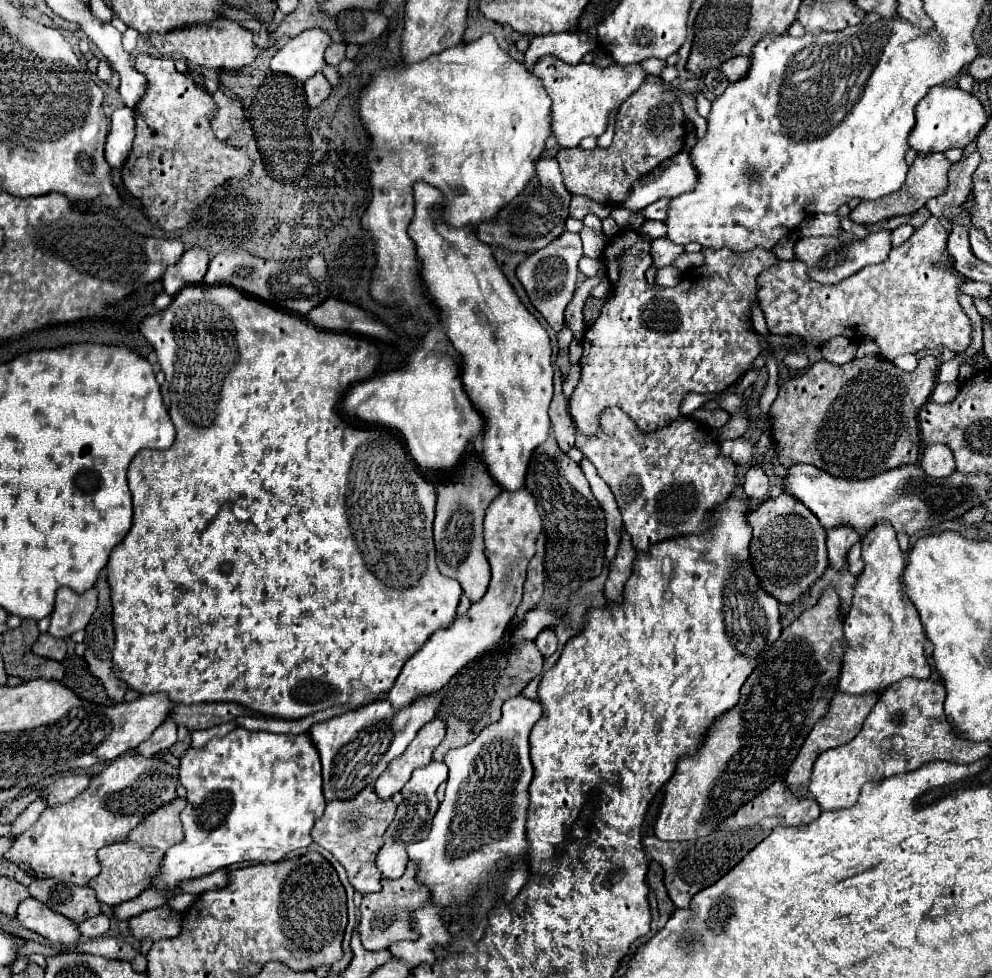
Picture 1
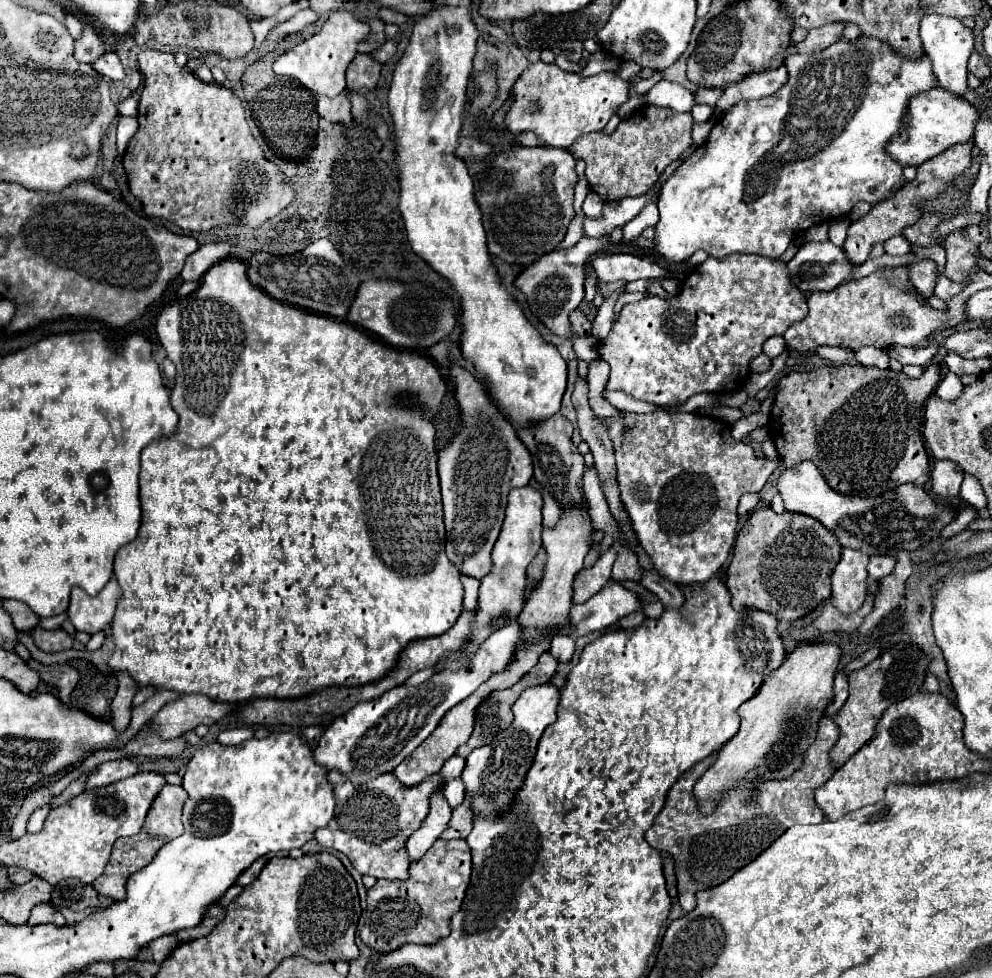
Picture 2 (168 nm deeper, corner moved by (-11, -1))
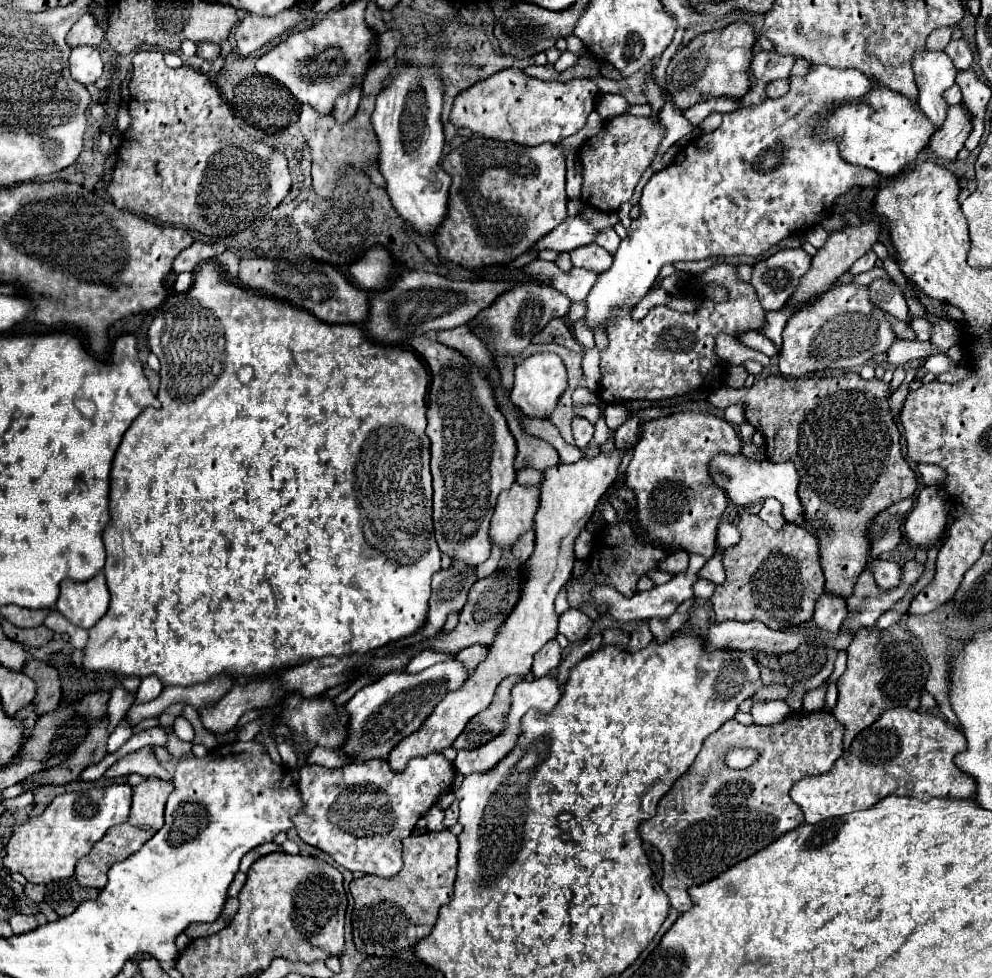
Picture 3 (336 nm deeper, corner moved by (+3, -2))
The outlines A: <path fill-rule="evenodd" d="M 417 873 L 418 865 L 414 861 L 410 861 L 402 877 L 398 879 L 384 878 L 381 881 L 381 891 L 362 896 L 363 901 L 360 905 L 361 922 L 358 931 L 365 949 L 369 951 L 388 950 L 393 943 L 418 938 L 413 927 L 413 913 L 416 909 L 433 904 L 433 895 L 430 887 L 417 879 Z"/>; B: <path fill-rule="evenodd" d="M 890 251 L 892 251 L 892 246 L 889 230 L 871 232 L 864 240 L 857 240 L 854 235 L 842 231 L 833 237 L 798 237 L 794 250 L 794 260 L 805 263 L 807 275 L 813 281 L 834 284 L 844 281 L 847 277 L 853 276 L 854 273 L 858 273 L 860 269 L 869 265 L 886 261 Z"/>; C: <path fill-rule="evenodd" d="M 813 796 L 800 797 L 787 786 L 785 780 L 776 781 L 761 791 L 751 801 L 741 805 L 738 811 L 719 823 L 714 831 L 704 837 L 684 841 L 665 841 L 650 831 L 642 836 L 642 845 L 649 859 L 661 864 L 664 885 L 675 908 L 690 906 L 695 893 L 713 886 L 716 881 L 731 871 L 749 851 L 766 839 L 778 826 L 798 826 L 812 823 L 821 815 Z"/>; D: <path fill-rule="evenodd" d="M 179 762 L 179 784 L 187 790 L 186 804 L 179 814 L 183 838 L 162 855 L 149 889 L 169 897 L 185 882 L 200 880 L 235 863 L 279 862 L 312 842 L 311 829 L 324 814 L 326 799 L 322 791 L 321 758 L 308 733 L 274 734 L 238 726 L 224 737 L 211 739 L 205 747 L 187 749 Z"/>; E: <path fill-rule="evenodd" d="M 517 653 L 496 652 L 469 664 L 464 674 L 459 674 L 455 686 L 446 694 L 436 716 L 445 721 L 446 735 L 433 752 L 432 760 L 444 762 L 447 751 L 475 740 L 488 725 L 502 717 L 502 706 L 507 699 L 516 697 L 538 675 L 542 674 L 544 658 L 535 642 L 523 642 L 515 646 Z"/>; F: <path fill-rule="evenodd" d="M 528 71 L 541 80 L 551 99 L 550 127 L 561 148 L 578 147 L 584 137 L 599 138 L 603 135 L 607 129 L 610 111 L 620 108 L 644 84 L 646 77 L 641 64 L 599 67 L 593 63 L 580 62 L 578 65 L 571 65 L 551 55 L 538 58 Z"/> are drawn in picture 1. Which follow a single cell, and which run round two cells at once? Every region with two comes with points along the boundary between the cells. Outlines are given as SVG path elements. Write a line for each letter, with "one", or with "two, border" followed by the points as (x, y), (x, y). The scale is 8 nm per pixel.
A: one
B: one
C: one
D: one
E: one
F: one

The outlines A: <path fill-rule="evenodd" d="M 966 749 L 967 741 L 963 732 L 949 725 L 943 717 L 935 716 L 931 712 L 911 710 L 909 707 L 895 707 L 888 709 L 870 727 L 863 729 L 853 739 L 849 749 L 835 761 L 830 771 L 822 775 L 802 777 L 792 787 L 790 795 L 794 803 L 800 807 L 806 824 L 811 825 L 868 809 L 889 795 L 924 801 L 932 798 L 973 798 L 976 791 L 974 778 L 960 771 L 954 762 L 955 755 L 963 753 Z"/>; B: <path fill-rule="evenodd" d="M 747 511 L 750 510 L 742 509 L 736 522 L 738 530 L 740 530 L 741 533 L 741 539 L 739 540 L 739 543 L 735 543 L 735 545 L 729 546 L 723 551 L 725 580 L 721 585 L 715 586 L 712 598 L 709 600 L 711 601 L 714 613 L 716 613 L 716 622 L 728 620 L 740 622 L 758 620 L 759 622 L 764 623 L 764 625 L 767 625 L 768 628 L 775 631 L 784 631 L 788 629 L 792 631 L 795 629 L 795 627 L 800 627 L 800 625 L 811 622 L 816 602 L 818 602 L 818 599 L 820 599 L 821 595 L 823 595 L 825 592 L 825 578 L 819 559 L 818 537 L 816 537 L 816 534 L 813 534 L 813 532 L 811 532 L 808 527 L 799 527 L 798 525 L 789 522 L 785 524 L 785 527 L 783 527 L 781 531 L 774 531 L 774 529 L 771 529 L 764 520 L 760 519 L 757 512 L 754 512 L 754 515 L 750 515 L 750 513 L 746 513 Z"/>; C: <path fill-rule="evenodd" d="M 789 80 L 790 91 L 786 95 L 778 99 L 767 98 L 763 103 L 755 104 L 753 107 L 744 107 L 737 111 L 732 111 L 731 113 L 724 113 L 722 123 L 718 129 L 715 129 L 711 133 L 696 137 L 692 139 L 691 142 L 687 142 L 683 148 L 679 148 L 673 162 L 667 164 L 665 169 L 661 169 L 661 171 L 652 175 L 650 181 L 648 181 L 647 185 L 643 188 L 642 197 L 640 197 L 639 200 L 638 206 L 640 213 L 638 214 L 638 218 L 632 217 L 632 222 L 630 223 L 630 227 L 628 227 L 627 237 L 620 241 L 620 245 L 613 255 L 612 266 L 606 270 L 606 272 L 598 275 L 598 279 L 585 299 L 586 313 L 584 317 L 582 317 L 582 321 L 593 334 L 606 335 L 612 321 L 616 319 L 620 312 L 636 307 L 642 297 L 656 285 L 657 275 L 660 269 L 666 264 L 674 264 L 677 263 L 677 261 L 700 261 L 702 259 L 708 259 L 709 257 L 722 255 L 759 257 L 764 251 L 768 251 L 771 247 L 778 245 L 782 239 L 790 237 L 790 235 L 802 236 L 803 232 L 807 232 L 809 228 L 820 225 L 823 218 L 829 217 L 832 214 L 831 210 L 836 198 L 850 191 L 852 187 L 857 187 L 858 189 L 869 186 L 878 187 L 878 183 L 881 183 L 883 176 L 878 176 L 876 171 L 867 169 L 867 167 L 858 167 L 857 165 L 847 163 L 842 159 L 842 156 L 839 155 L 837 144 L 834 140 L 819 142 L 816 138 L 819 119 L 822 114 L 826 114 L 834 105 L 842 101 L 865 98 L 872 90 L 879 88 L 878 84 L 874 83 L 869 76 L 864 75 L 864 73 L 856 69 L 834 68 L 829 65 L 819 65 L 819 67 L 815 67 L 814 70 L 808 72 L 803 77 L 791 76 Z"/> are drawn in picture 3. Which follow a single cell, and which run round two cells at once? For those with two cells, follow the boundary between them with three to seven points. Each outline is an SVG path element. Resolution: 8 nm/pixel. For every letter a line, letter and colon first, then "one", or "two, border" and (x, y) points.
A: one
B: one
C: one

